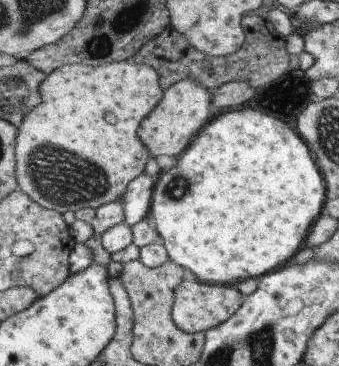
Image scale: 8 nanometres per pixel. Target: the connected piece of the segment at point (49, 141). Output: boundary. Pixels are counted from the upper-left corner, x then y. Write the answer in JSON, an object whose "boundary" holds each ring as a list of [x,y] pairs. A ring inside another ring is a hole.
{"boundary":[[[125,60],[102,66],[77,61],[47,74],[40,85],[40,104],[28,111],[17,128],[16,174],[19,189],[43,207],[62,214],[85,208],[98,210],[121,200],[130,183],[143,175],[149,161],[150,150],[143,141],[139,141],[137,131],[165,96],[159,79],[159,73],[153,67]]]}

